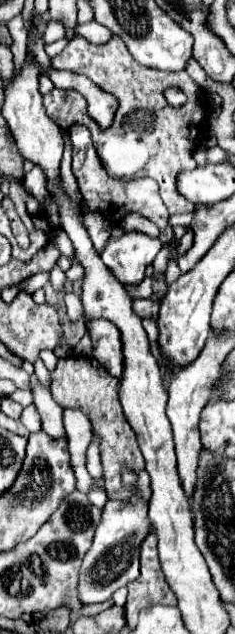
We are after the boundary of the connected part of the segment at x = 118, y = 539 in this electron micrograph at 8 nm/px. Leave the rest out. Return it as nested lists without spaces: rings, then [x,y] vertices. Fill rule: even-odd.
[[[132,497],[130,501],[108,501],[102,509],[102,519],[96,527],[92,547],[84,555],[82,567],[80,567],[80,579],[78,579],[78,597],[84,605],[88,603],[102,603],[112,597],[112,593],[134,581],[138,571],[138,551],[132,551],[132,539],[134,547],[142,543],[142,537],[146,537],[146,531],[150,531],[150,523],[146,519],[148,505],[140,497]]]

